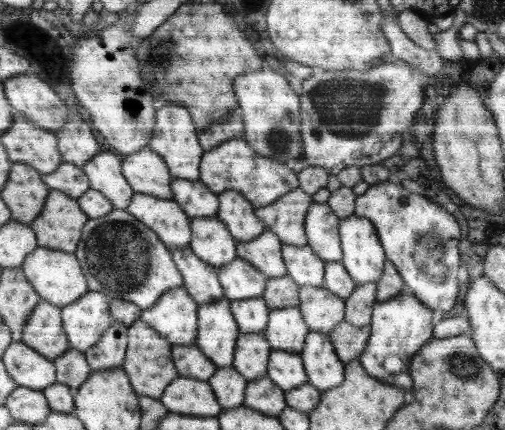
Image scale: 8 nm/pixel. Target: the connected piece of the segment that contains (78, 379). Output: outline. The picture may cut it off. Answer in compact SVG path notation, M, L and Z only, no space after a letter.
M70 349L57 356L54 364L58 370L58 382L68 385L73 391L84 384L93 372L85 353L76 349Z

